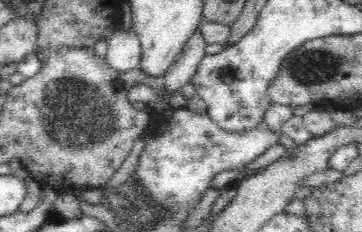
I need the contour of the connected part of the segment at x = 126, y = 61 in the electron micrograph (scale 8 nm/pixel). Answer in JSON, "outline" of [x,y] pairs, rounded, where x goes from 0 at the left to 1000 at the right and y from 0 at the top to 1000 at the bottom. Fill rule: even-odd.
{"outline":[[[320,125],[320,138],[298,168],[290,263],[331,310],[384,293],[390,181],[367,125],[359,134]]]}

